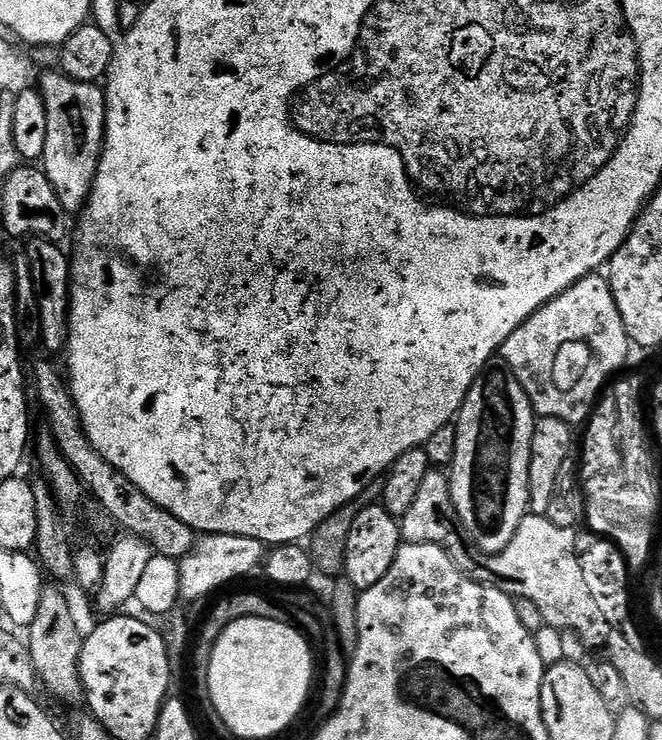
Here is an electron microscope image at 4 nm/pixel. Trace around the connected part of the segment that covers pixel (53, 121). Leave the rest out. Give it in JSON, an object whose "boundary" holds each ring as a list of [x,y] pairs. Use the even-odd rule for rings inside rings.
{"boundary":[[[48,70],[38,83],[38,91],[46,102],[46,150],[42,167],[50,178],[50,186],[58,194],[58,202],[70,214],[84,211],[84,203],[98,174],[98,162],[104,149],[106,130],[106,98],[99,83],[83,84],[60,70]]]}

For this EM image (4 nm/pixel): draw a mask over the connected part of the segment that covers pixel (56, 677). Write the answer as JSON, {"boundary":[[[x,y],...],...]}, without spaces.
{"boundary":[[[56,586],[45,587],[38,604],[38,614],[34,622],[26,629],[28,653],[32,655],[32,664],[36,668],[39,683],[56,700],[64,704],[81,703],[84,700],[84,683],[80,677],[80,659],[85,633],[76,625],[76,616],[68,605],[68,600]]]}

